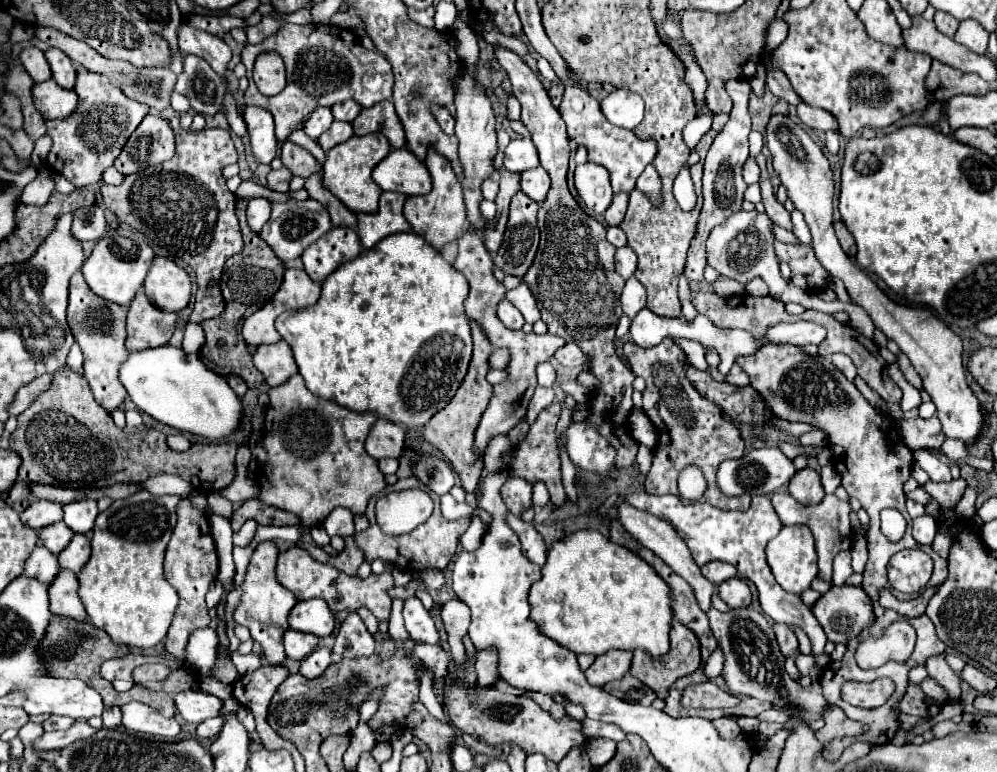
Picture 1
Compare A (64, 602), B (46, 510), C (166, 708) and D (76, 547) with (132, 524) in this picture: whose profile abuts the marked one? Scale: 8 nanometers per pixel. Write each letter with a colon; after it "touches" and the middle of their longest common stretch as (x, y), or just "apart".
A: touches (80, 598)
B: apart
C: touches (107, 634)
D: touches (89, 557)

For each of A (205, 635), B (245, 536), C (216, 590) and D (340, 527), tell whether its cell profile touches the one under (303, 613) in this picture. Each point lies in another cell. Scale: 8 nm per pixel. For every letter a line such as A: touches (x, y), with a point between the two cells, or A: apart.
A: apart
B: apart
C: apart
D: apart

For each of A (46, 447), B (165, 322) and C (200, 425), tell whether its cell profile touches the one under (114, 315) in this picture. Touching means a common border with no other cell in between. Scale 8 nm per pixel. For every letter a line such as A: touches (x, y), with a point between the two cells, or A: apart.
A: touches (93, 394)
B: touches (126, 331)
C: touches (119, 377)

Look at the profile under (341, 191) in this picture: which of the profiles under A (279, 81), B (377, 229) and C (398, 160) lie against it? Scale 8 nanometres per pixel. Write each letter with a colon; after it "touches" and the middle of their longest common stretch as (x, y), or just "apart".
A: apart
B: touches (377, 207)
C: touches (373, 169)

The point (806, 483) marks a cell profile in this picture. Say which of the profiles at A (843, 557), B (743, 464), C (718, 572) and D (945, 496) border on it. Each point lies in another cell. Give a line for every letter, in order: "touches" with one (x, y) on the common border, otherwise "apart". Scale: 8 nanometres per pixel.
A: apart
B: touches (791, 477)
C: apart
D: apart

